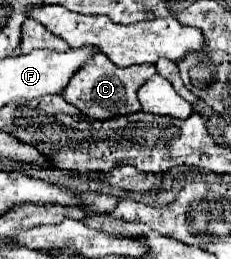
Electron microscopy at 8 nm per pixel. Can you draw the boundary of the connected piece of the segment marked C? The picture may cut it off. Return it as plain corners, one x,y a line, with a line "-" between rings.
95,53
69,81
67,89
61,93
63,99
71,105
75,105
85,117
93,117
97,121
105,121
111,117
119,115
129,115
141,111
139,99
137,99
137,89
155,75
155,65
131,65
131,67
117,67
113,65
107,55

